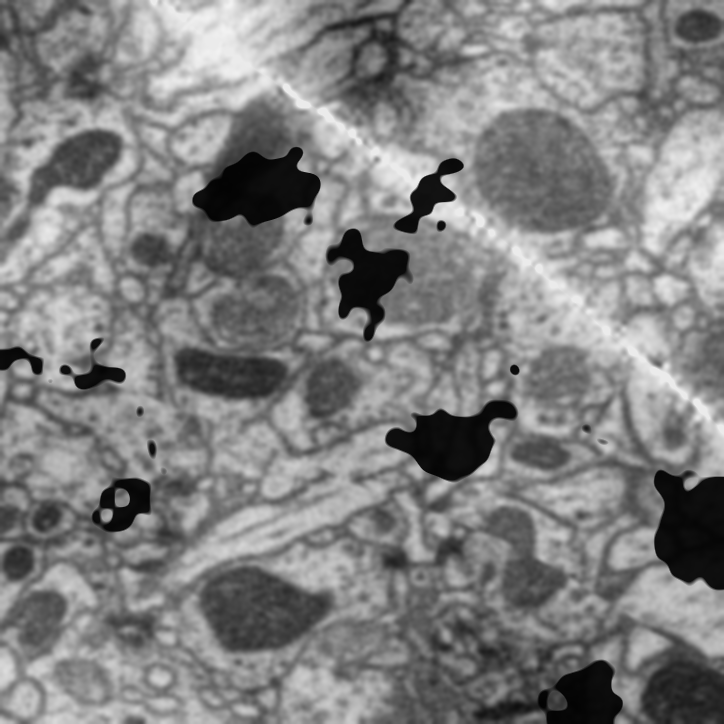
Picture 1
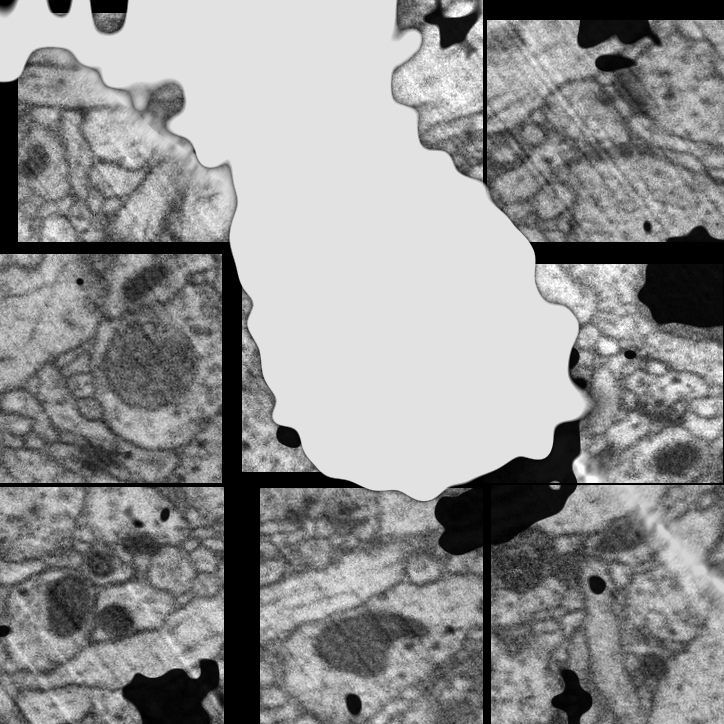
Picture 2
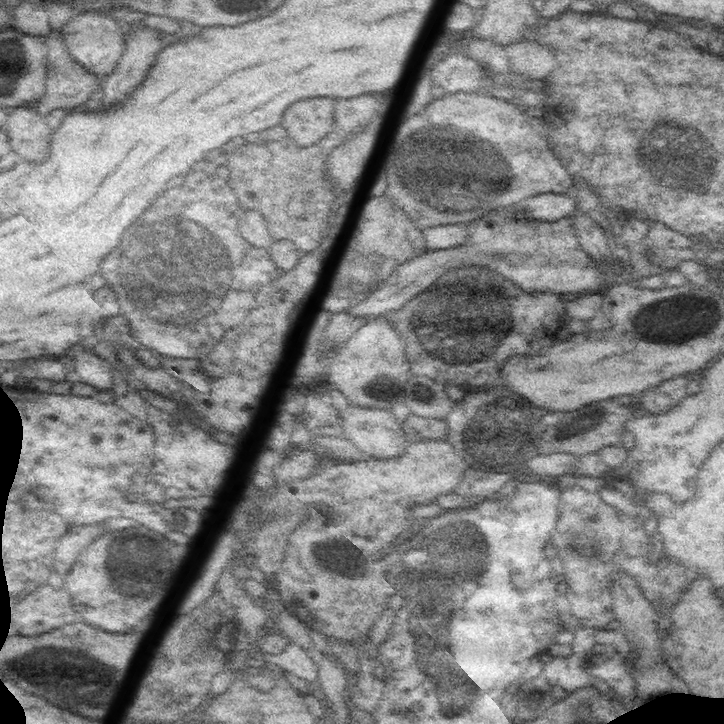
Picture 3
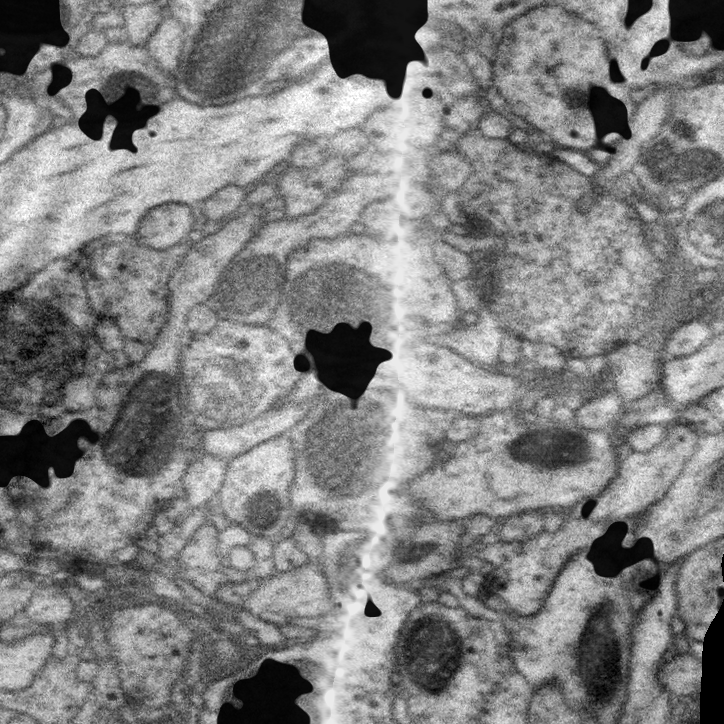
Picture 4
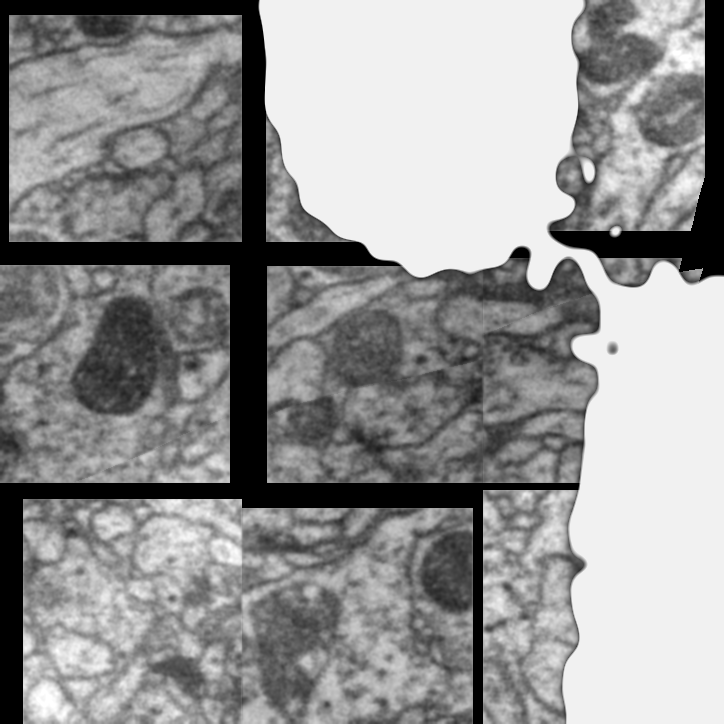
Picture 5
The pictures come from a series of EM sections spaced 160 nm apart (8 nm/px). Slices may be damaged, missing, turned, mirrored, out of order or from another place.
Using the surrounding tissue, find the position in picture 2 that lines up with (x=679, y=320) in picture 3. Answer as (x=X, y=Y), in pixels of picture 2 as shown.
(x=679, y=459)

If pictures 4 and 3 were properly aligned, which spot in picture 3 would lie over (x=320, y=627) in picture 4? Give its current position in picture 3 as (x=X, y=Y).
(x=457, y=491)

